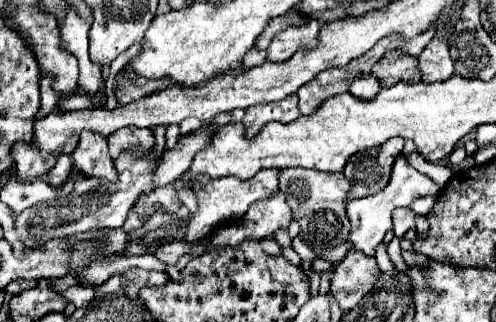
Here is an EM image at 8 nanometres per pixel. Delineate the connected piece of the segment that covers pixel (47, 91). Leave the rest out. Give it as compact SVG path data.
M41 74L41 110L39 110L39 118L51 114L57 106L57 100L59 100L59 94L51 88L51 82L53 82L51 76Z

